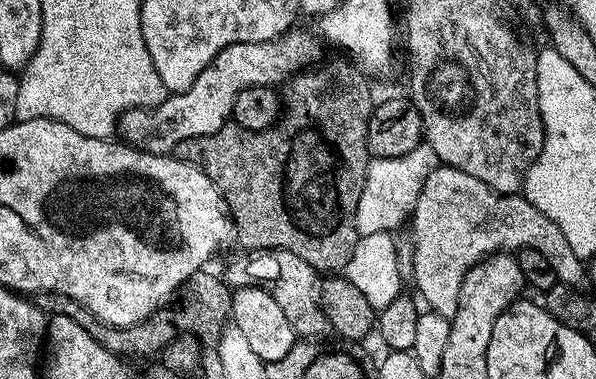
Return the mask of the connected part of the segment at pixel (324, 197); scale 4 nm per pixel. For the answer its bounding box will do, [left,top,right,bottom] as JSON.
[174,59,374,273]

